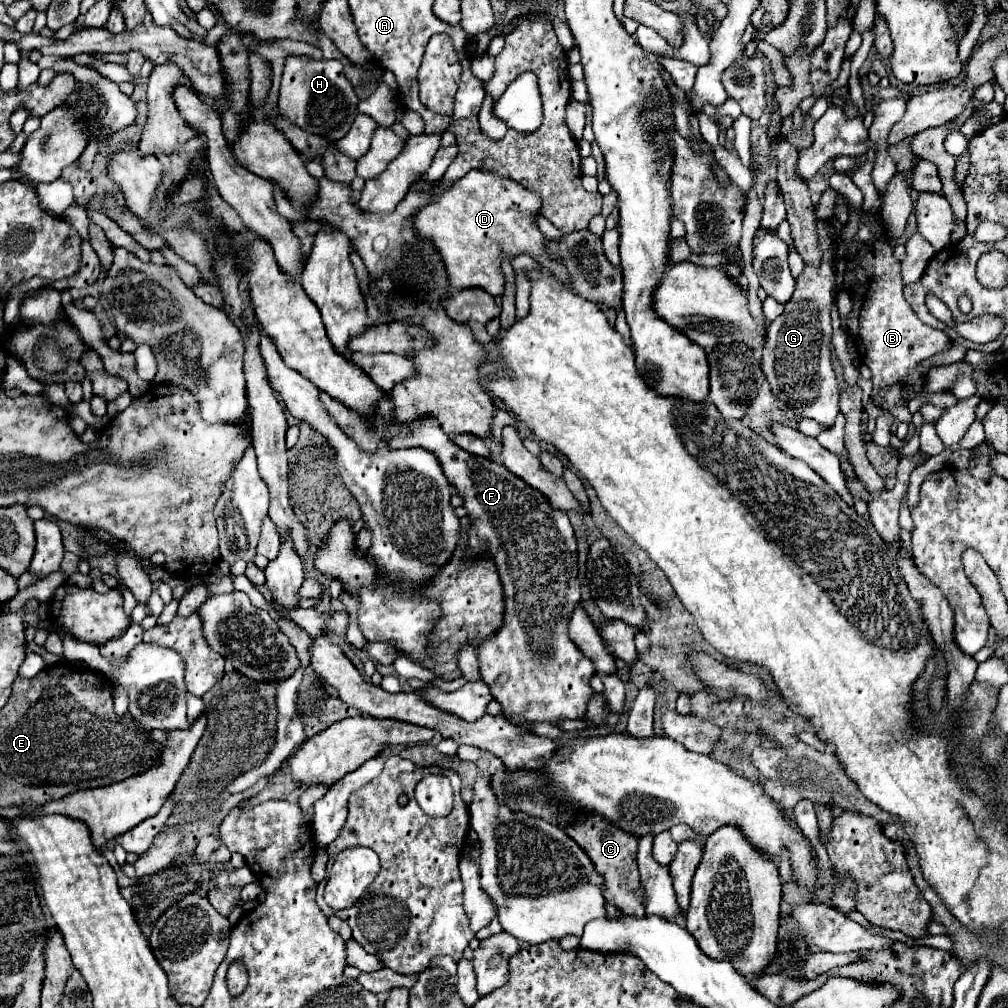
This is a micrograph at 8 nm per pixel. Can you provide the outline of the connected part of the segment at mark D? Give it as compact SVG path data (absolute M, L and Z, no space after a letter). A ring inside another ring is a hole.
M470 171L456 181L446 193L434 197L414 217L418 235L434 241L438 253L444 257L450 285L456 291L484 289L498 297L504 293L502 257L516 257L526 253L534 257L544 269L548 269L562 283L570 283L566 265L550 257L544 235L536 225L536 217L542 209L542 197L528 191L512 179L500 179L490 171Z

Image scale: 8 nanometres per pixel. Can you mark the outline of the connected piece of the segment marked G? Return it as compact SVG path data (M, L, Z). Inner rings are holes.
M818 219L818 237L822 249L822 265L818 269L804 267L804 273L796 281L796 291L784 307L784 313L768 325L768 343L762 349L762 371L774 391L774 395L786 403L798 417L808 417L824 427L832 427L840 413L840 389L836 375L832 373L832 289L834 289L834 239L828 233L828 223Z

